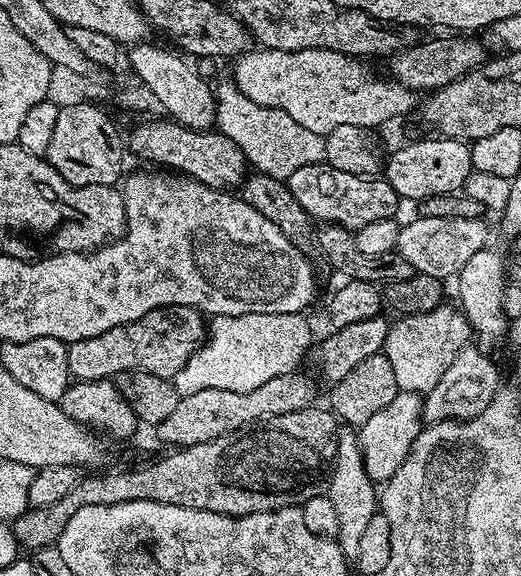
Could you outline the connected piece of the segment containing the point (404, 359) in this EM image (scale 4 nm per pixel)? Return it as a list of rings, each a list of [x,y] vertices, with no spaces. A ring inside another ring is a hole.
[[[449,303],[440,304],[432,311],[402,315],[397,319],[398,322],[395,320],[391,324],[382,352],[386,354],[388,363],[392,363],[392,372],[396,375],[396,383],[401,392],[428,394],[461,349],[471,344],[469,319],[461,308],[454,306],[453,309]]]

